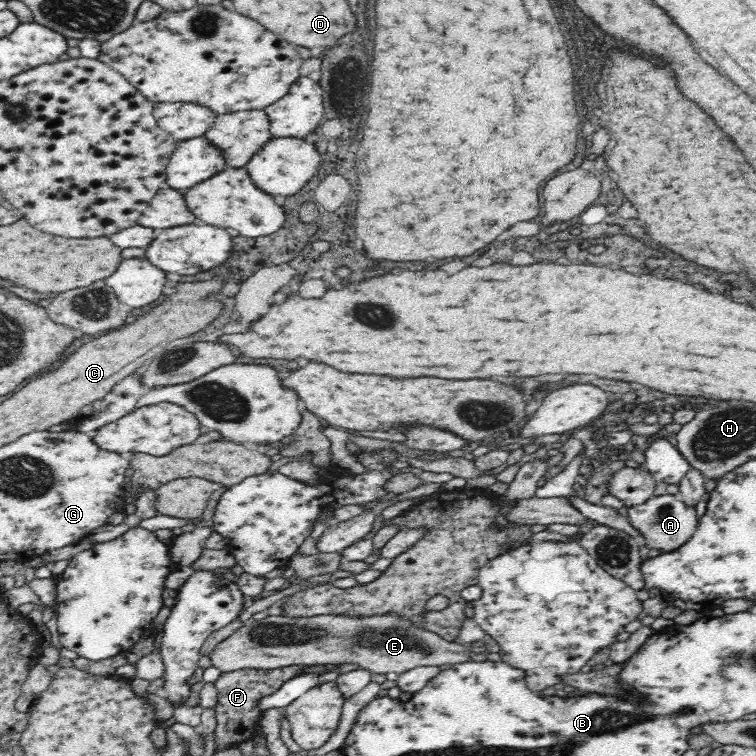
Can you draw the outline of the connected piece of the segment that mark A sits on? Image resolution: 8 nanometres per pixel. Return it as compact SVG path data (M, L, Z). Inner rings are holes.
M668 493L654 496L644 504L627 508L626 517L632 526L640 530L646 545L650 548L660 548L662 552L672 552L688 542L699 523L694 506L686 506L676 495Z

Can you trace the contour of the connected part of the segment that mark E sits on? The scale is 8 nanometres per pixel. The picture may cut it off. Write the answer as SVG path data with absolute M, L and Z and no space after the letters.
M395 614L352 618L350 616L312 616L284 618L266 616L261 620L250 617L209 653L212 666L221 672L245 668L283 669L292 665L327 665L355 662L376 674L402 674L420 666L455 665L470 660L463 642L444 640L438 634L416 628L409 620Z

